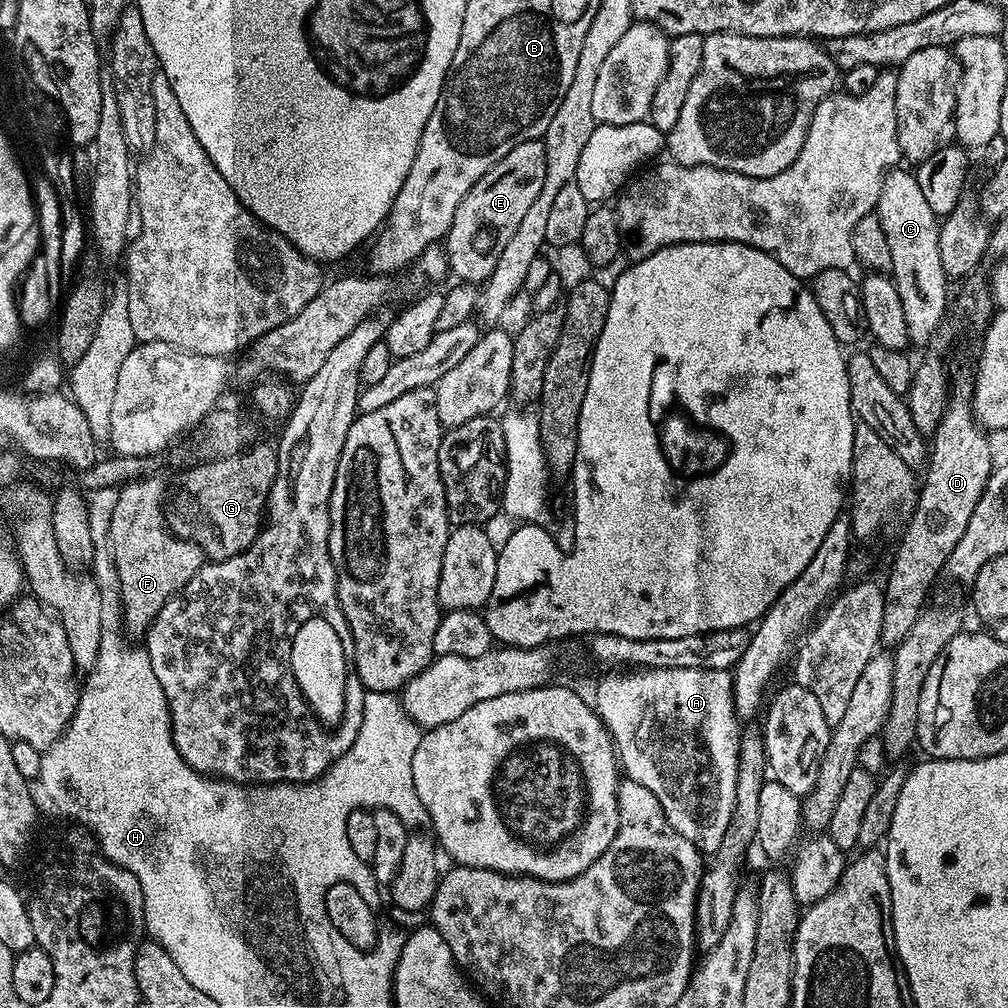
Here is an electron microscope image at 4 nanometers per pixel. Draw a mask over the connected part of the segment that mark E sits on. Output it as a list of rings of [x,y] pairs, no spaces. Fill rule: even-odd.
[[[543,139],[527,140],[506,158],[502,158],[493,168],[486,170],[474,186],[458,202],[458,210],[454,210],[454,222],[446,237],[448,254],[448,271],[457,281],[465,284],[483,285],[490,278],[494,266],[498,266],[498,257],[510,238],[518,234],[518,226],[522,217],[538,194],[542,194],[542,186],[546,182],[546,146]]]

